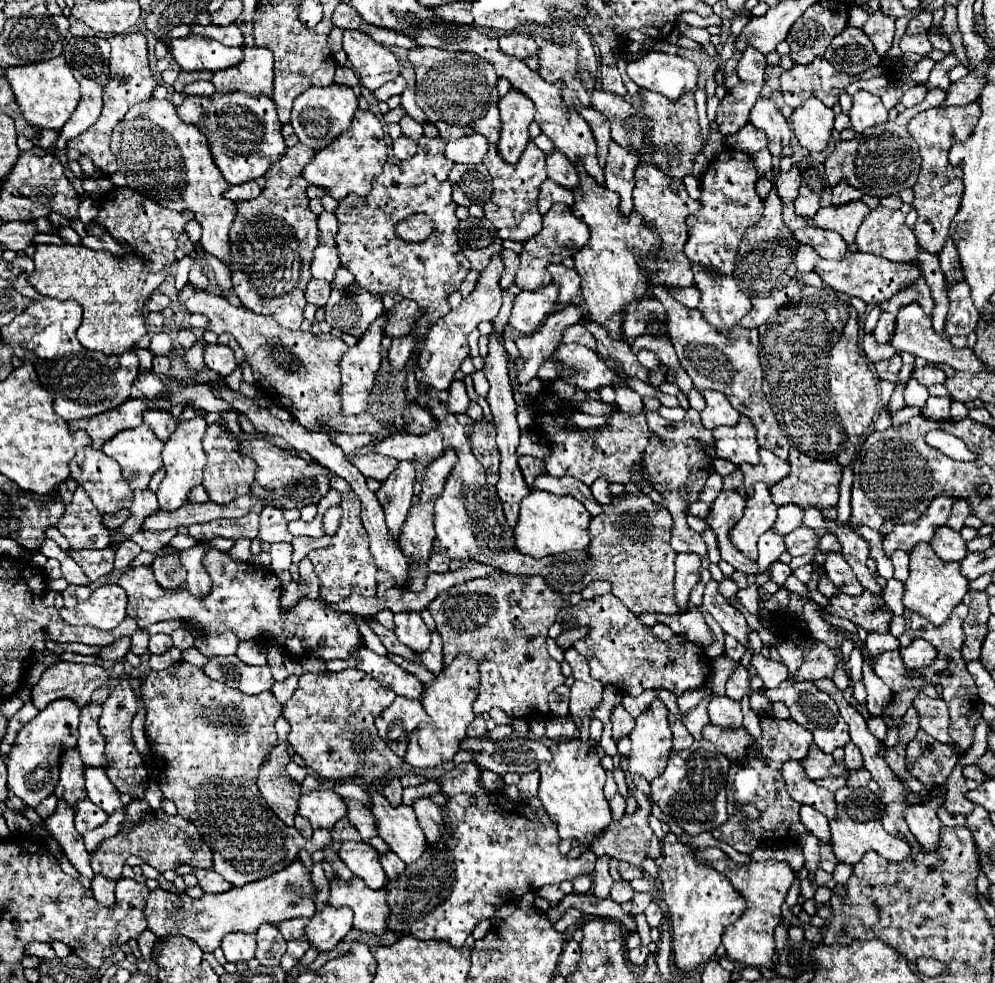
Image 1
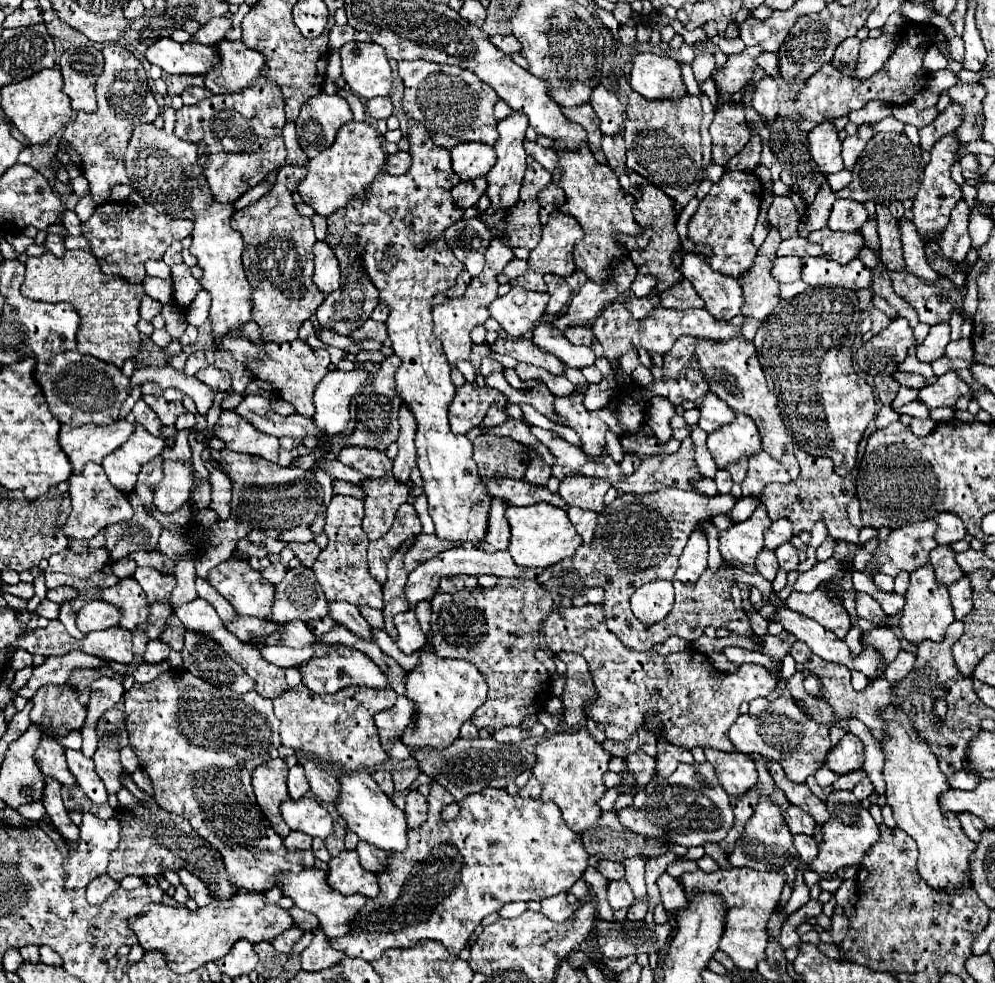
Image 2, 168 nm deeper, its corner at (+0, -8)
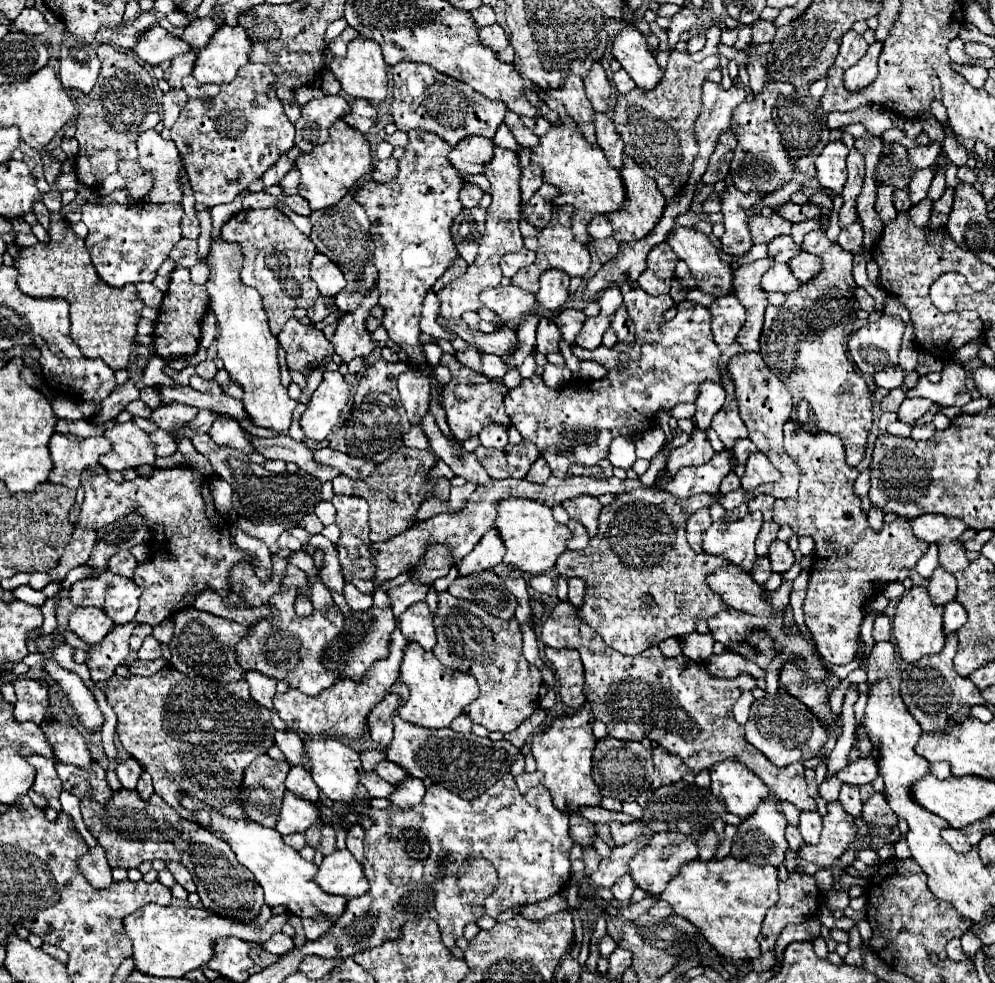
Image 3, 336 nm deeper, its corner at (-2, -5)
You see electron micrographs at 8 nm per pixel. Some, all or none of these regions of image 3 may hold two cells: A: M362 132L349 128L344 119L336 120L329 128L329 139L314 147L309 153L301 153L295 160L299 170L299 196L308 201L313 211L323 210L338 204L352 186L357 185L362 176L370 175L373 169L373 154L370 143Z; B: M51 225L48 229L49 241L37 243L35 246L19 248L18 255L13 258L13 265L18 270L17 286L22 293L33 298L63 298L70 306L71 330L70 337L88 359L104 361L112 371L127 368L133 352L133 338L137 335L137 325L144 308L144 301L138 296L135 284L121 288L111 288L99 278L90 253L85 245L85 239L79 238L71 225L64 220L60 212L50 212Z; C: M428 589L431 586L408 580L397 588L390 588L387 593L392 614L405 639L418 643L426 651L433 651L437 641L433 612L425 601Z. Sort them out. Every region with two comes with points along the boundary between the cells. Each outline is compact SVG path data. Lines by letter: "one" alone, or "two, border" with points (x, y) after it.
A: one
B: one
C: two, border (424, 601), (412, 603), (398, 619)

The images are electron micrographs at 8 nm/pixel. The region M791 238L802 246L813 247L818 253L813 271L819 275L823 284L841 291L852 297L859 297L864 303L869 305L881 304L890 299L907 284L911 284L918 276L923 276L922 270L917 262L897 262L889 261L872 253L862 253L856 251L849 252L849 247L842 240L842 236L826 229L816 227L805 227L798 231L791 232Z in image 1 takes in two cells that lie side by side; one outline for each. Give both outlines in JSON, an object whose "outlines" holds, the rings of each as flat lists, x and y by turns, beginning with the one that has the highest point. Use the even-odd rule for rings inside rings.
{"outlines":[[[807,226,792,231,791,238,802,246,813,247,819,258,840,259,849,253,849,247,835,231]],[[862,251,849,252,840,259,818,258,813,271,819,275,823,284,835,289,835,291,846,293,851,298,859,297,864,303,871,306,890,299,900,289,907,287,907,284,911,284,918,276,923,276,916,261,889,261,889,259,884,259,872,253,862,253]]]}

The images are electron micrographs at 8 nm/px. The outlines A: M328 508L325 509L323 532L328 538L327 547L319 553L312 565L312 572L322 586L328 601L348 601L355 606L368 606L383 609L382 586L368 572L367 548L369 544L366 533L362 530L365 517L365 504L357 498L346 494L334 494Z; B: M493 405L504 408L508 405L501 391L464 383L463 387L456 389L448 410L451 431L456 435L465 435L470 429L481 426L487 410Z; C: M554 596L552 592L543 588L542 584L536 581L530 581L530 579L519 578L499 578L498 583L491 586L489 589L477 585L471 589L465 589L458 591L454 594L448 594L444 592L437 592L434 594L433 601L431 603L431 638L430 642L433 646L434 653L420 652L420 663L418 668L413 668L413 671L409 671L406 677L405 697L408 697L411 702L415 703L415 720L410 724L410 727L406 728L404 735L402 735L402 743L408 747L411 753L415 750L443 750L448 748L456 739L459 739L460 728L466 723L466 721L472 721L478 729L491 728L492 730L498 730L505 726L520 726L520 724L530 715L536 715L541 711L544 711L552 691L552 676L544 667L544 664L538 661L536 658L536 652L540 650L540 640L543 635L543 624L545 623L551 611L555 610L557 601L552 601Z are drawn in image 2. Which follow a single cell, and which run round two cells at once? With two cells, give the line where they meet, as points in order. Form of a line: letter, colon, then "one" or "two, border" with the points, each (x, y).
A: one
B: one
C: two, border (434, 654), (442, 658), (468, 660), (484, 677), (487, 685), (486, 700), (470, 719)

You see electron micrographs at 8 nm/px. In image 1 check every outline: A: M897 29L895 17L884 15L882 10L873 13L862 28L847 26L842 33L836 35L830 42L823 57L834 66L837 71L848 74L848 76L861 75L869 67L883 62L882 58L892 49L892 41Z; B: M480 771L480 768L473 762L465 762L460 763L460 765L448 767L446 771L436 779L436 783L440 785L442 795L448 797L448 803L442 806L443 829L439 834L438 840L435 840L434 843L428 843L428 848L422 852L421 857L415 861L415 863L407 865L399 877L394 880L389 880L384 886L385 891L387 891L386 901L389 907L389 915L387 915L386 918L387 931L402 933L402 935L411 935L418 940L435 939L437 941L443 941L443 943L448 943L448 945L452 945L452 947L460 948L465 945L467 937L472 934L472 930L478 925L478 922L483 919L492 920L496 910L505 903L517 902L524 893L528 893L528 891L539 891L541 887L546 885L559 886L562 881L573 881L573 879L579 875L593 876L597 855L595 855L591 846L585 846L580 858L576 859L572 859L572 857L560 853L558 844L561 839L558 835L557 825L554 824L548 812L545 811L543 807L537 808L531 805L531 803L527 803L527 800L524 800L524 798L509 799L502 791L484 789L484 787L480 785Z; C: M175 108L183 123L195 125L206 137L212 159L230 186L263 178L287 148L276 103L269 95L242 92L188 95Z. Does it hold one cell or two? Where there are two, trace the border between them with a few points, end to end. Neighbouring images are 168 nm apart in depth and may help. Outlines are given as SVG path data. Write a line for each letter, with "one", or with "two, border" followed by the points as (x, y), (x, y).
A: two, border (862, 28), (861, 30), (869, 39), (874, 51), (881, 58)
B: one
C: one

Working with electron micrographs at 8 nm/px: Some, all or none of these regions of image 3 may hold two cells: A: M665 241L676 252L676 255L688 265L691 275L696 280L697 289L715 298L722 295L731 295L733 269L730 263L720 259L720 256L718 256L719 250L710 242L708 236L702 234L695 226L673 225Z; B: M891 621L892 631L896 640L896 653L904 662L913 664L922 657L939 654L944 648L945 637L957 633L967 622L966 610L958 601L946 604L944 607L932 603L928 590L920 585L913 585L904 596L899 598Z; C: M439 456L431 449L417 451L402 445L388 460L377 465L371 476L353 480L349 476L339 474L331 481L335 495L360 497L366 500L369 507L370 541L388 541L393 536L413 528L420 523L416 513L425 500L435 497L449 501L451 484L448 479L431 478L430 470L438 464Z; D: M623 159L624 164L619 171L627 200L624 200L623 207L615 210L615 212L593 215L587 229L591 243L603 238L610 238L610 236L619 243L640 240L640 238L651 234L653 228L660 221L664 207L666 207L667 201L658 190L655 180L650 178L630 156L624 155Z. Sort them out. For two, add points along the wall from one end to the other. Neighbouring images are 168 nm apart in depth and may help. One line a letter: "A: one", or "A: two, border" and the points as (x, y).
A: one
B: two, border (944, 607), (942, 613), (942, 632), (945, 636)
C: one
D: one

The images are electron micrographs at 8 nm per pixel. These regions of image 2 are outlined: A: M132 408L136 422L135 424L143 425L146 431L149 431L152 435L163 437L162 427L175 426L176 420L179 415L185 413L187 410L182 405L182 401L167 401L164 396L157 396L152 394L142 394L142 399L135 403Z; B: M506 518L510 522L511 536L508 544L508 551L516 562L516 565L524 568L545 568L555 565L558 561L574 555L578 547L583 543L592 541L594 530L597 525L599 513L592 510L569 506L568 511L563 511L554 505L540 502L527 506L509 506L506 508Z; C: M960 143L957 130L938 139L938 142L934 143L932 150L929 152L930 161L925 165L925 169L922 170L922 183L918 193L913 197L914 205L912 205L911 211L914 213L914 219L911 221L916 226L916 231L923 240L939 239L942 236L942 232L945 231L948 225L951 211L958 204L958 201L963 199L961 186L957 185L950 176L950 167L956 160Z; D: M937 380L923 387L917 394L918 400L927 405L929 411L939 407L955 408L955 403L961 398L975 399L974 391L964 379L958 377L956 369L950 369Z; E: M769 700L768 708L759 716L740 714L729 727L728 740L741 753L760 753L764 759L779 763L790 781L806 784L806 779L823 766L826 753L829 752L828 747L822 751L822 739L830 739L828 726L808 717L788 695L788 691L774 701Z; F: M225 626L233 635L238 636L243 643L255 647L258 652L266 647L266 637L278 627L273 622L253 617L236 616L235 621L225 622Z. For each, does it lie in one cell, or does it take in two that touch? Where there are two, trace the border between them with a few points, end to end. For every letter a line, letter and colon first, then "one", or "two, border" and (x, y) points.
A: two, border (142, 398), (153, 412), (164, 426)
B: two, border (567, 511), (569, 521), (583, 542)
C: one
D: one
E: one
F: one

